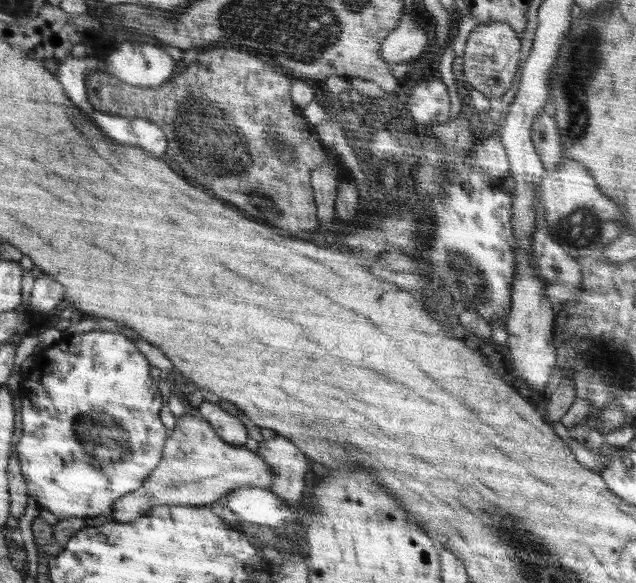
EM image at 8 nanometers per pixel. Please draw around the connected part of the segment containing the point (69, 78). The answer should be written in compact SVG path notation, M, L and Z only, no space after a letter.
M71 54L58 63L57 79L60 80L64 91L69 94L69 99L81 106L89 118L93 118L93 105L85 86L85 78L88 77L87 60L85 58L74 58Z

